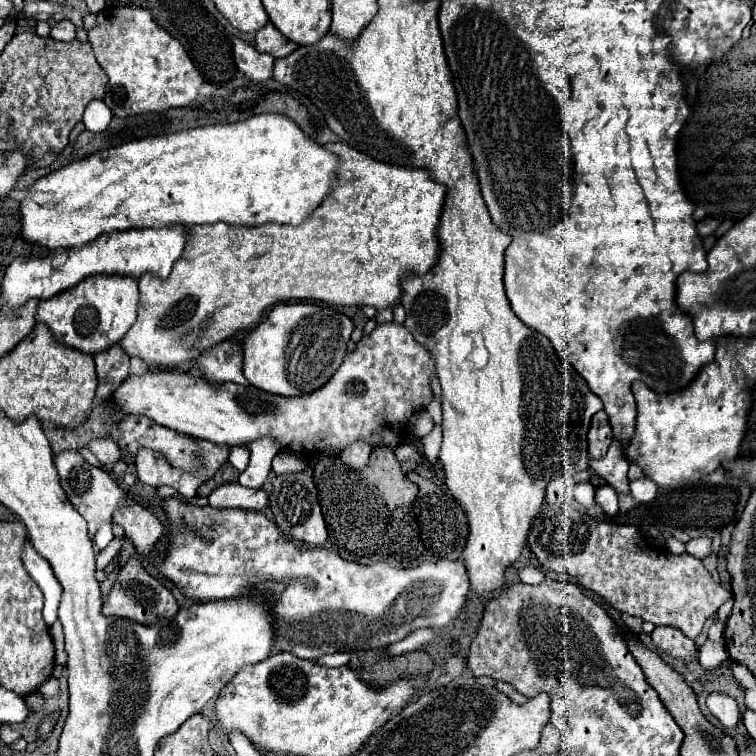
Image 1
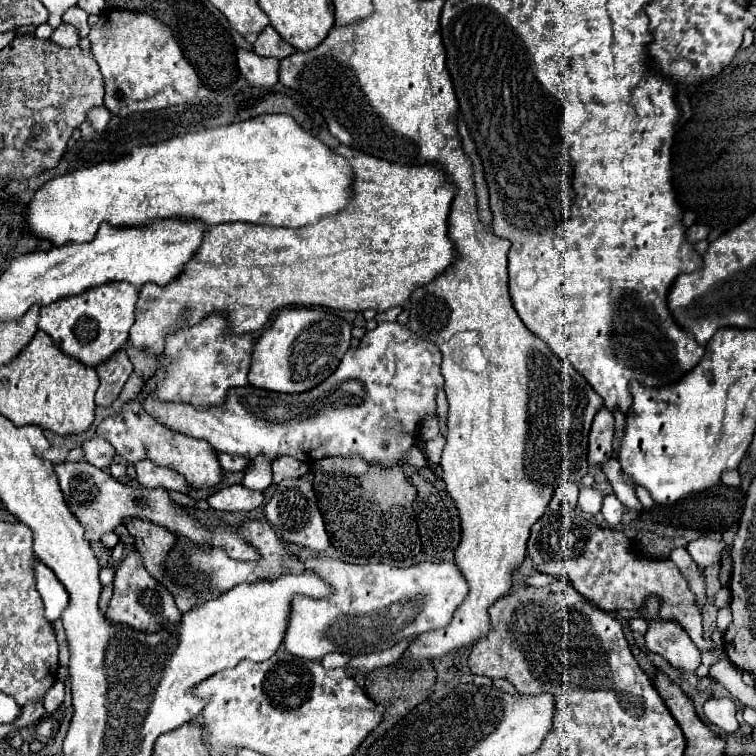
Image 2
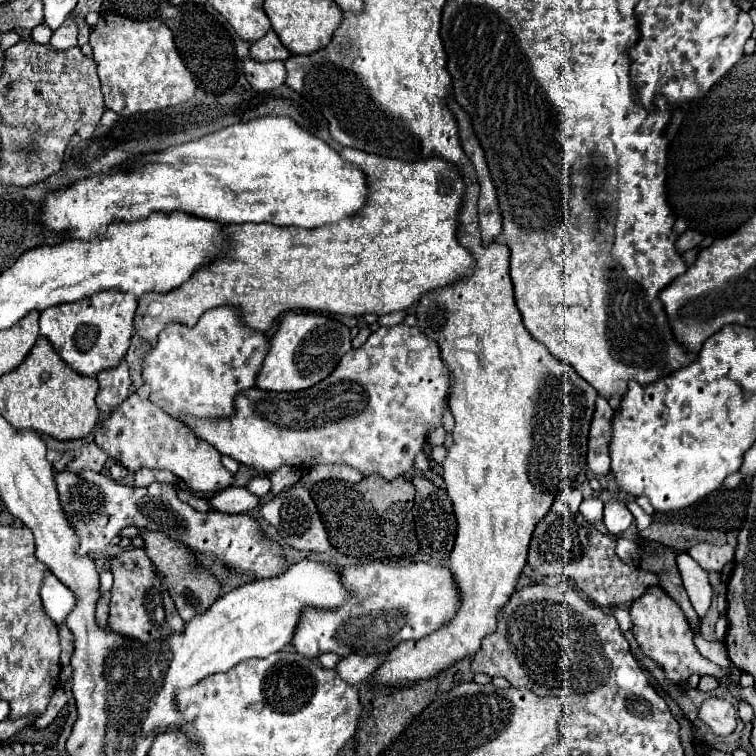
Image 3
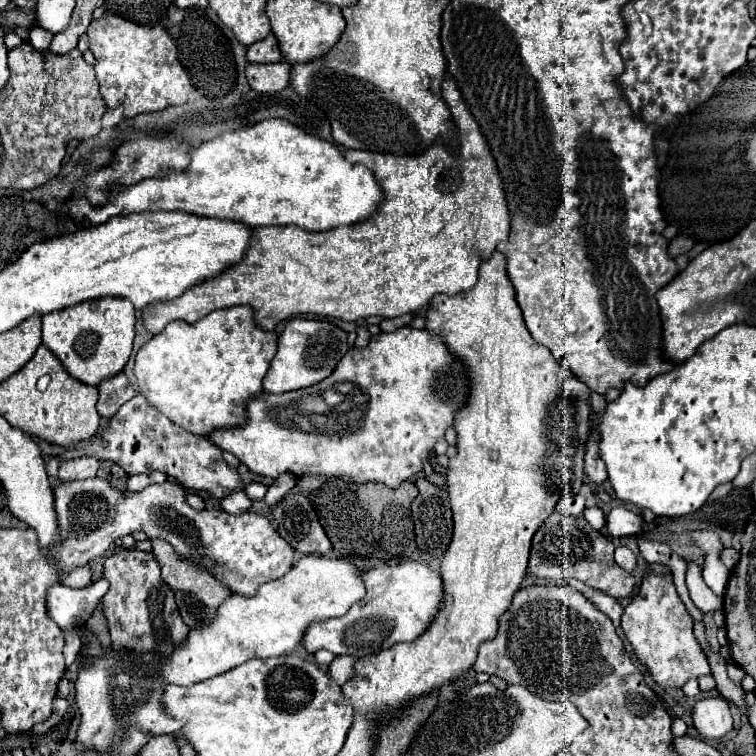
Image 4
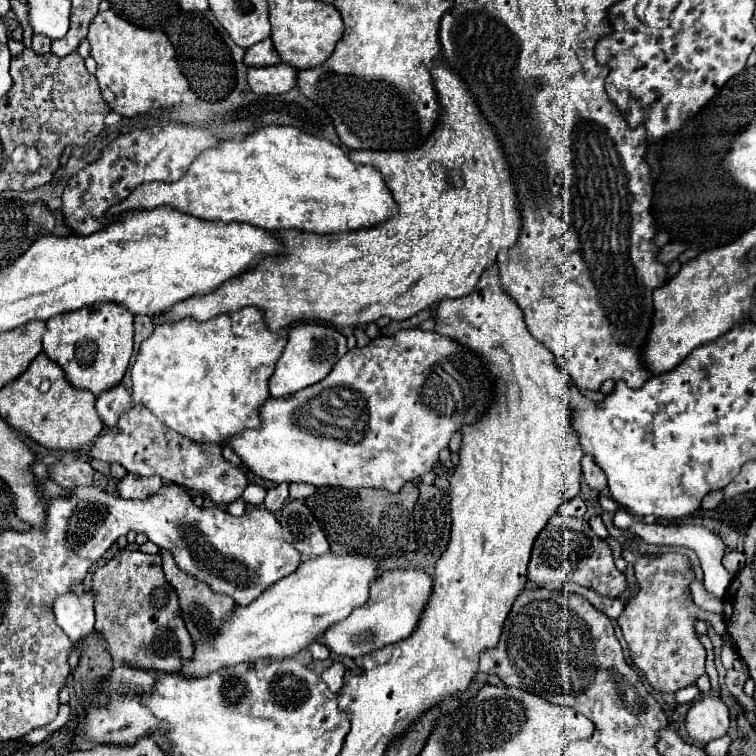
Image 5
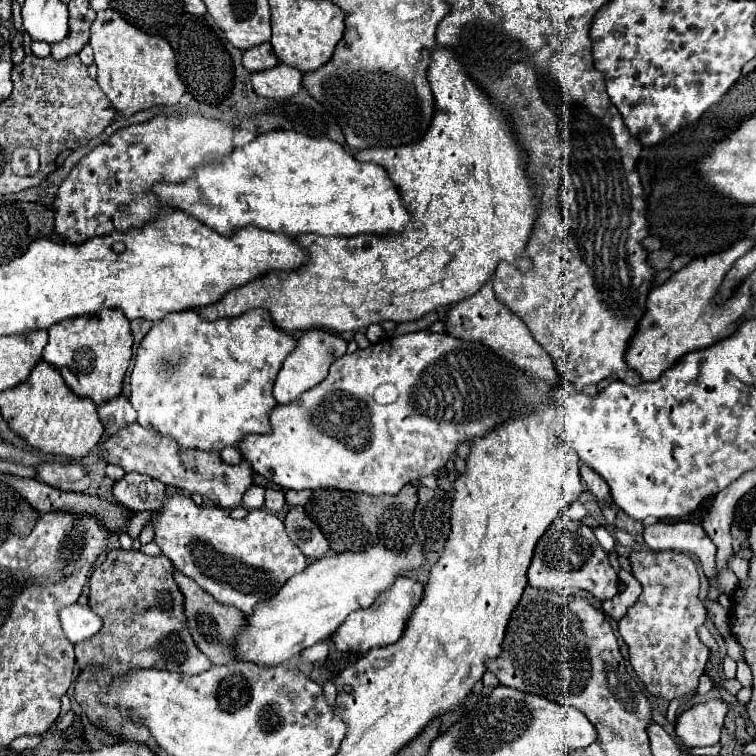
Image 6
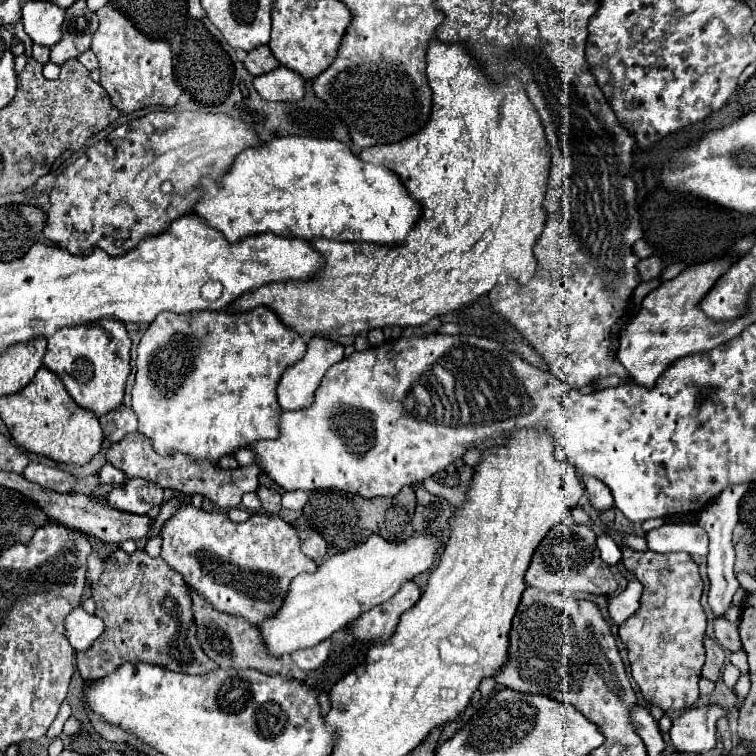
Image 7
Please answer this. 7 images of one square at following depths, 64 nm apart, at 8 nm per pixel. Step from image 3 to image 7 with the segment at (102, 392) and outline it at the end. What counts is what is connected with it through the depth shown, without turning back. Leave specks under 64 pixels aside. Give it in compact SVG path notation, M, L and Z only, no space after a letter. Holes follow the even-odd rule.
M120 406L118 410L102 416L100 426L102 426L102 432L110 444L118 444L118 440L122 440L130 432L138 430L136 416L134 416L132 408L126 408L126 406Z

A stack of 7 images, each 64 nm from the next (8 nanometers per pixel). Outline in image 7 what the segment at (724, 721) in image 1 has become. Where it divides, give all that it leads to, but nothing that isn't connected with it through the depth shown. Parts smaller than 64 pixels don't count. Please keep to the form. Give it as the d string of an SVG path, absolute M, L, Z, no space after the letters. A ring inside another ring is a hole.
M714 704L686 710L672 722L672 748L676 752L706 754L716 744L716 720L720 716L724 716L724 710Z

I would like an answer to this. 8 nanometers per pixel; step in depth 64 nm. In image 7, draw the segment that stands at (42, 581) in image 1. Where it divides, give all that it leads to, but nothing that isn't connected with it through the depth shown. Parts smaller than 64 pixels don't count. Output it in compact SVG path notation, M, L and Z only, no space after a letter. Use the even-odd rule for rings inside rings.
M76 608L66 618L66 634L76 652L86 652L102 636L104 622L82 608Z

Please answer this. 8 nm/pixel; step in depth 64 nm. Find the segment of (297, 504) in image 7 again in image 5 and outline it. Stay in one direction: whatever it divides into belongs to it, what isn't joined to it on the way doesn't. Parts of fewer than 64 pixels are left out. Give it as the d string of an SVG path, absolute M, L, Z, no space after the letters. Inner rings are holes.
M292 484L290 486L290 498L292 500L306 500L316 488L310 484Z

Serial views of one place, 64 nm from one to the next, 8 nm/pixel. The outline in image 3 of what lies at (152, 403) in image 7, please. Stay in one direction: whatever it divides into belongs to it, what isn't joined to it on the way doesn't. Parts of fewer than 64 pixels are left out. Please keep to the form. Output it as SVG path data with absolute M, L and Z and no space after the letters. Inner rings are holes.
M220 306L208 310L192 328L178 322L168 324L144 356L142 380L150 388L150 400L158 404L166 414L174 416L176 420L182 420L184 416L216 418L216 420L230 418L232 412L236 412L236 404L234 404L236 396L256 386L256 376L262 368L262 360L266 358L268 350L270 350L270 338L246 326L240 308Z

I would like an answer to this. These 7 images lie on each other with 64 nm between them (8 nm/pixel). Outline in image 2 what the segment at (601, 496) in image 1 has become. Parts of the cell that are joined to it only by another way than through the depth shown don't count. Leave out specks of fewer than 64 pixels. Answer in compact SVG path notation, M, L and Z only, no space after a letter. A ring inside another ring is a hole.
M606 496L604 504L602 504L602 516L610 528L620 526L622 516L624 516L624 504L616 496Z

